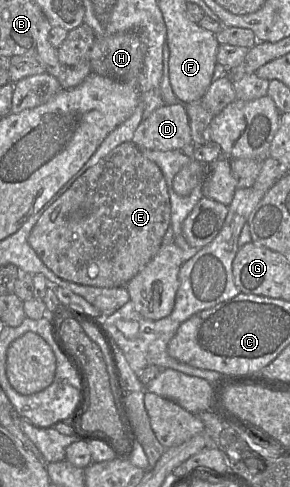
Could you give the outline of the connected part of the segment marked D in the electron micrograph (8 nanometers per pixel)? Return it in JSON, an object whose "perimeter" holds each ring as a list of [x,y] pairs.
{"perimeter":[[[180,104],[156,108],[139,124],[132,142],[151,151],[178,151],[194,144],[185,108]]]}

